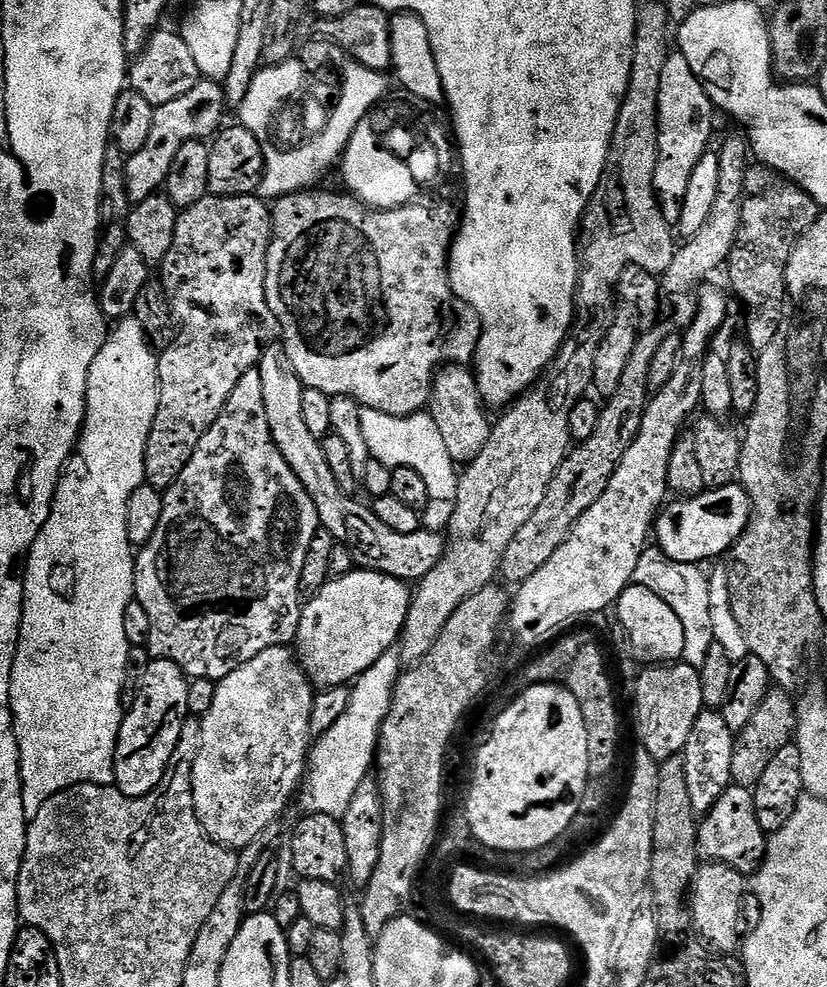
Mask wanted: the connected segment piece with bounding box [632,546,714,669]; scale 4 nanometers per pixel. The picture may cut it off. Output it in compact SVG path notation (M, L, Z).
M649 546L645 548L642 558L638 558L638 566L634 570L633 584L646 586L646 590L654 590L666 606L678 614L682 622L682 630L686 634L686 646L684 647L683 663L699 669L702 662L706 662L706 654L714 642L714 630L710 622L710 586L708 576L703 567L687 564L686 562L674 562L659 547Z

